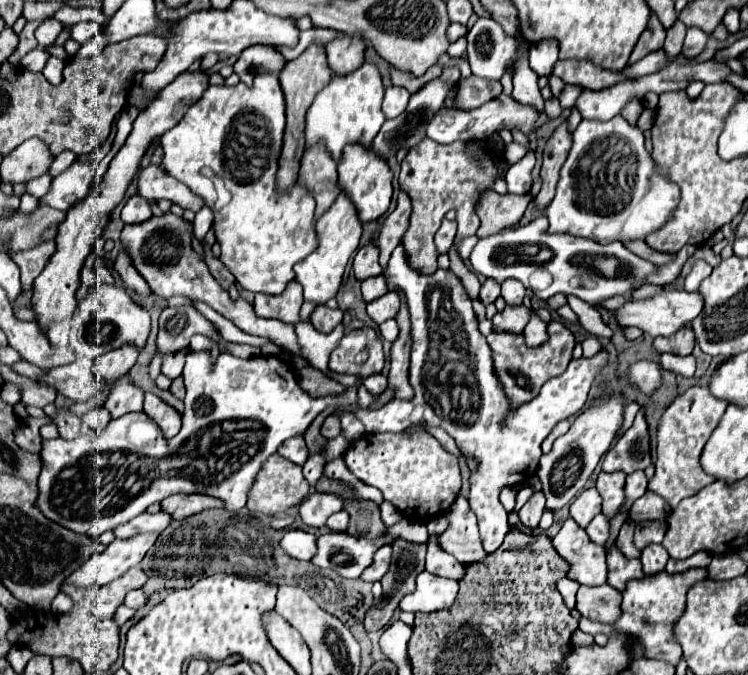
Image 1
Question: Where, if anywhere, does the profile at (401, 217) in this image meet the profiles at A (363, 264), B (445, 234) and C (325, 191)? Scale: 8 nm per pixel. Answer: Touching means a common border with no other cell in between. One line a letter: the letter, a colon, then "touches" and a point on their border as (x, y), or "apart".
A: touches (379, 255)
B: apart
C: apart

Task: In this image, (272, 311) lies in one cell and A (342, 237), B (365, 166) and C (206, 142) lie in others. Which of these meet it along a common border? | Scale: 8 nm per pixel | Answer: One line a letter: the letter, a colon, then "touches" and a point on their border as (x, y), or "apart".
A: touches (301, 288)
B: apart
C: touches (277, 293)

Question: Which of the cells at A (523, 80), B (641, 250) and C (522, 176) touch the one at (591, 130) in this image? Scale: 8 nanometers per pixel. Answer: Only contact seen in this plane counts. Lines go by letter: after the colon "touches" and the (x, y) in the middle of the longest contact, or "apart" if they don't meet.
A: apart
B: touches (633, 239)
C: apart

